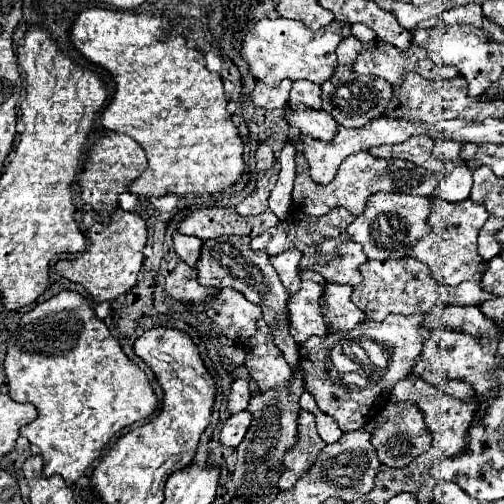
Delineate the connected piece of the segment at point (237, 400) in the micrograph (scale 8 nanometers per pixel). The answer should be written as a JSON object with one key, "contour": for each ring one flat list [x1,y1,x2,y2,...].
{"contour":[[234,380,230,386,230,394,228,394,228,412,238,414,238,412,246,410,250,396,252,396,252,392,248,388,248,380]]}

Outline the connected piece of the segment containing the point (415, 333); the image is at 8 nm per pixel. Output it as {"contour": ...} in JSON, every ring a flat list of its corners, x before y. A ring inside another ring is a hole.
{"contour":[[390,314,382,322,374,322,372,318,364,318,354,330,350,332,328,332,326,336,310,336,302,346,300,346,300,366,304,370,304,388,314,396,318,408,336,418,338,426,342,432,352,432,364,428,370,420,378,416,378,412,388,404,390,390,394,388,396,382,404,380,414,366,414,358,422,352,422,340,430,336,422,326,422,314,414,316,398,316],[356,372,360,378,344,378,344,374]]}

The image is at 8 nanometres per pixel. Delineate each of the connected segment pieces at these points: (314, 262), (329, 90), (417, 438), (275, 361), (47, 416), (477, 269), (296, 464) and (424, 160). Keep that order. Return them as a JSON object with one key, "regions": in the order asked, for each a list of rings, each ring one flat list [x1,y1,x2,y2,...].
{"regions":[[[334,208,326,216,318,216,318,218,306,216,302,212,292,212,278,226,270,228,270,232,264,232,262,236,254,238,250,246,254,250,264,250,268,256,276,256,288,248,298,248,302,252,302,260,300,260,302,270,314,270,322,274,328,282,358,286,362,282,358,266,364,264,368,258,362,252,362,246,352,242,346,232,346,226,352,220,354,216,346,208]],[[346,36,336,48,338,68,334,70,334,76,322,84,322,110,328,112,340,126,346,128,362,128,370,120,382,116,392,96,392,86,386,80,354,72,354,62,360,50,362,42,356,36]],[[390,402,380,412,380,422,376,426,378,428,370,436,370,444,374,446,374,450,378,454,378,460,388,468,404,468,404,466,408,466,416,456,424,454,432,444,432,438,430,438,430,432,426,428,426,424,424,424,422,412,412,402,400,402,400,404]],[[260,318,256,334,244,344,246,348,246,370,252,380,256,380,258,388,264,390,286,390,288,380,292,376,290,366,286,364,284,356,278,352,276,344,272,342,268,324]],[[60,292,20,318,16,332,8,340,4,374,10,398,22,404,30,402,38,410,38,418,24,426,20,434,40,448,46,478,60,474,64,480,78,480,84,470,100,458,112,436,122,428,148,418,156,410,156,394,146,374,122,352,108,326,96,318,90,302,78,292]],[[442,198,430,200,430,234,412,244,410,256,418,258,420,262,428,264,430,274,442,282,444,286,458,286,462,282,474,282,482,278,482,272,486,272,486,262,476,252,478,232,482,224,486,222,486,208,482,204,474,204,472,200,464,202,448,202]],[[300,410,298,442,282,458,282,474,278,480,280,490,288,490,296,480,314,464,314,458,324,448,324,440,316,432,316,418,312,412]],[[412,136,410,140,402,142,402,144,392,144,392,146,378,146,368,150,372,156,376,158,400,158,400,160,408,160,414,162,416,166,422,166,426,170,432,172,440,172,444,170,442,162,432,154,432,146,434,140,428,136]]]}

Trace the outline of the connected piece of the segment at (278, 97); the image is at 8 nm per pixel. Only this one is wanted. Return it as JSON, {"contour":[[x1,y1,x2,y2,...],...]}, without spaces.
{"contour":[[284,80,278,88,270,88,262,82,256,84,256,88,252,90,250,98,254,102,254,106,266,108,266,110,274,110,274,108,284,108,288,104,288,94,290,94,290,80]]}

